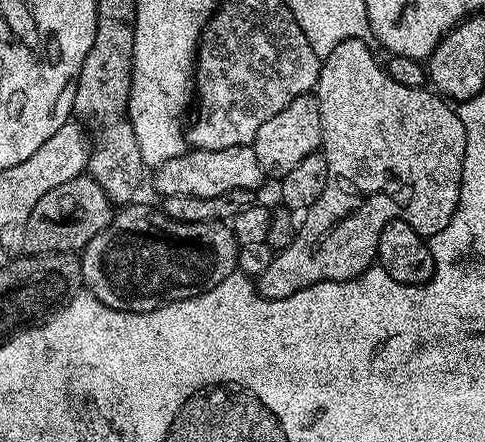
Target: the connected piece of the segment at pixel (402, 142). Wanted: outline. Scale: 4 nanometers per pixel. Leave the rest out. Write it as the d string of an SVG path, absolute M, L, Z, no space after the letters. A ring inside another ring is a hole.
M346 39L345 41L341 41L341 45L337 45L337 49L333 49L333 53L329 57L325 57L321 61L319 82L315 84L314 94L319 100L319 108L321 109L321 129L323 130L323 145L321 150L325 161L329 165L329 181L325 185L325 193L321 193L319 200L312 207L308 207L302 216L301 222L298 224L295 236L293 237L293 245L289 245L289 249L278 252L273 265L269 265L269 269L265 269L265 273L258 276L257 290L259 294L264 295L267 299L284 299L301 289L305 289L309 285L317 285L325 281L355 279L376 262L377 256L375 250L377 249L379 234L383 226L391 219L405 221L418 235L430 237L436 231L445 229L445 225L449 225L449 221L455 212L455 207L459 203L461 181L463 180L465 137L467 136L465 125L461 125L458 114L456 114L452 104L444 96L431 89L400 85L399 82L393 81L393 77L389 77L386 66L382 62L378 63L371 56L370 46L372 47L370 42L362 39Z

